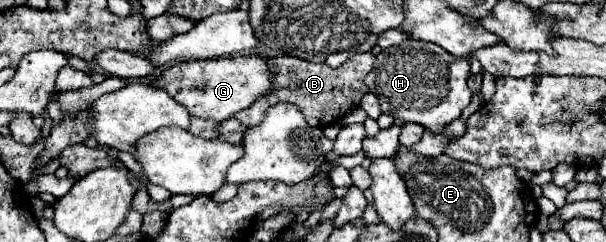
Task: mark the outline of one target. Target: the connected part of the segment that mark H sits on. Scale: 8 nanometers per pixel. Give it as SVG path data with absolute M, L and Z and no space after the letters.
M406 40L398 46L386 48L376 56L374 68L372 72L366 76L366 84L370 88L370 92L374 96L378 96L380 108L384 114L394 116L396 120L400 120L402 124L406 122L416 122L422 124L426 130L430 132L444 132L446 126L460 118L462 110L470 104L470 88L466 86L470 78L470 62L464 58L454 58L448 52L442 52L442 48L438 48L438 44L430 44L430 42L422 42L422 40Z

